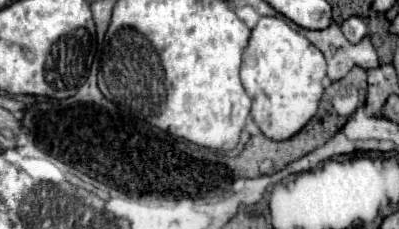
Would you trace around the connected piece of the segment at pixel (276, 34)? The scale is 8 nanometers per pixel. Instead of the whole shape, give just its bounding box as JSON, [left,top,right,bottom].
[241,17,327,141]

